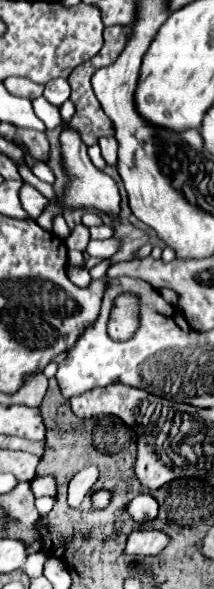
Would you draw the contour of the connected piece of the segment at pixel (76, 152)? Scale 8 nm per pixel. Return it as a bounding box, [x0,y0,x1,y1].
[36,121,120,231]

